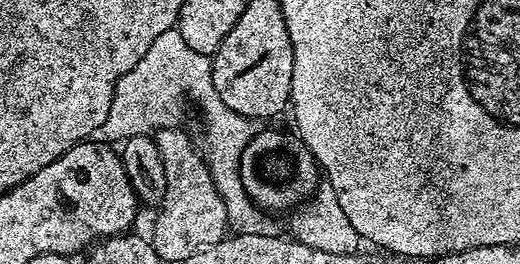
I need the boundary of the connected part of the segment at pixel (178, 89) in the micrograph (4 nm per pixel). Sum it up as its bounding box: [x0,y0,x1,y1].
[100,28,275,234]

